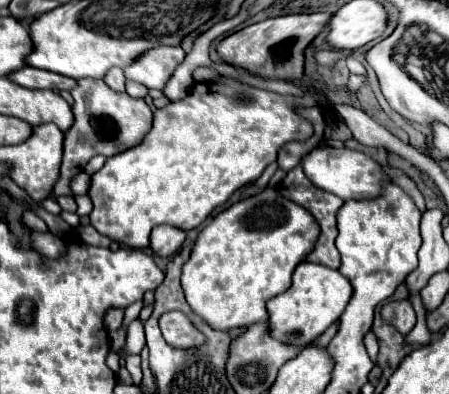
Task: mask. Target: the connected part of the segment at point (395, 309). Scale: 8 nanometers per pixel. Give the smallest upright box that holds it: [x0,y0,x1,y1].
[381,299,415,335]

